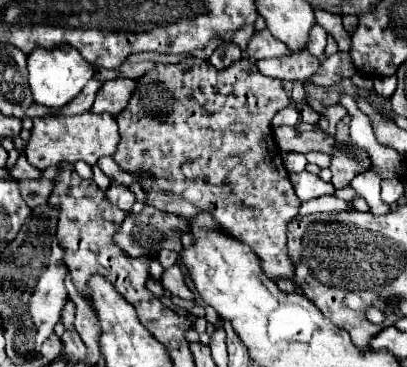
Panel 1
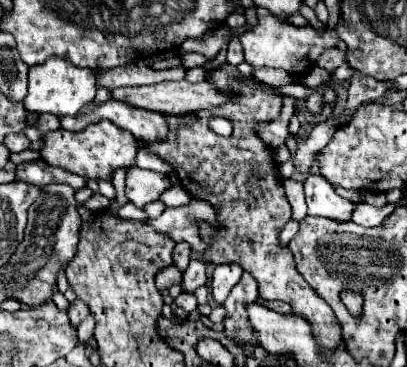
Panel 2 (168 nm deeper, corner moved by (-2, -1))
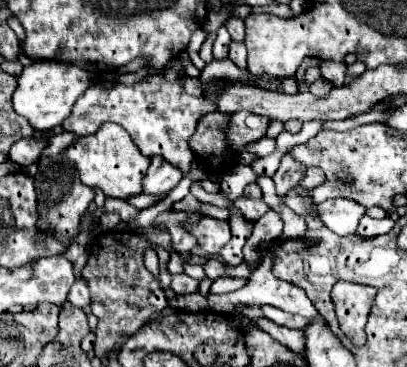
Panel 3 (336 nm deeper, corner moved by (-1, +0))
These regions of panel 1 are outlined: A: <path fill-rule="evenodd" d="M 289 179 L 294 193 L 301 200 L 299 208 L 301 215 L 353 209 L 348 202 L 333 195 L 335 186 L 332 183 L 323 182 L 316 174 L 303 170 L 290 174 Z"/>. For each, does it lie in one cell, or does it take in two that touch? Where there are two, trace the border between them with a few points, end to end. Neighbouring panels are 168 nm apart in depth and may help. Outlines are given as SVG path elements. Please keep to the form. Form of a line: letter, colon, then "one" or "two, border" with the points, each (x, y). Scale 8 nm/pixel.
A: two, border (332, 195), (324, 194), (301, 202)

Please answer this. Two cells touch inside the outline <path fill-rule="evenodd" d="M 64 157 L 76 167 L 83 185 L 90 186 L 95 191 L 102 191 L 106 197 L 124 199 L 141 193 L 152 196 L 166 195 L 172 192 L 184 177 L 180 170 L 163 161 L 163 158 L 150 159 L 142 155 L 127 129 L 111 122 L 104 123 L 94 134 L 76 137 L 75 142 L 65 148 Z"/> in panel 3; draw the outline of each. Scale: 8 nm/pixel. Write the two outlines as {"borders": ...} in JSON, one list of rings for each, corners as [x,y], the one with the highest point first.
{"borders":[[[[111,122],[104,123],[94,134],[76,137],[75,142],[65,148],[64,157],[68,158],[68,161],[71,161],[76,167],[83,185],[90,186],[95,191],[102,191],[106,197],[119,199],[142,193],[142,180],[147,175],[150,165],[150,158],[142,155],[138,146],[129,136],[127,129]]],[[[152,157],[147,175],[142,180],[142,193],[152,196],[166,195],[179,185],[183,177],[180,170],[163,161],[163,158]]]]}

